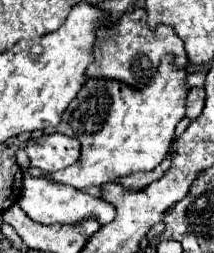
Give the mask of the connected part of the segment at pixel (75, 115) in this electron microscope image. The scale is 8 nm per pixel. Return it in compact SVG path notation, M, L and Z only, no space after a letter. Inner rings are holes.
M164 57L158 65L158 73L150 77L150 85L142 89L130 89L128 85L122 85L122 81L106 81L106 79L88 79L74 101L66 107L66 113L62 113L62 121L56 127L56 131L64 135L72 135L82 143L82 155L80 161L72 167L52 173L52 179L76 189L84 187L100 187L104 183L116 181L116 177L130 175L136 171L152 171L160 161L166 157L172 141L174 141L174 129L178 121L186 115L186 95L188 95L188 83L186 83L188 71L186 67L178 67L174 63L174 57Z

